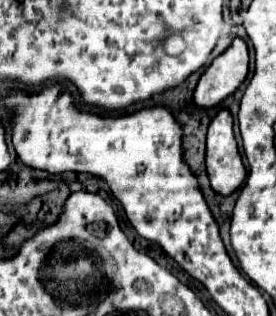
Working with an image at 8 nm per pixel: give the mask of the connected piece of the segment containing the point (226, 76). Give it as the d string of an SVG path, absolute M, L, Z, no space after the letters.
M235 39L233 45L221 53L201 75L193 101L203 109L219 105L225 97L233 95L239 85L245 81L249 71L249 53L247 45L241 39Z

